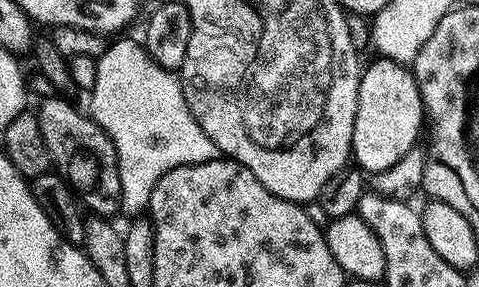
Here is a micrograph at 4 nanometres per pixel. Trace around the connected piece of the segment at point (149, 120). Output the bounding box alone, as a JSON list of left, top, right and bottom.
[89,36,220,218]

